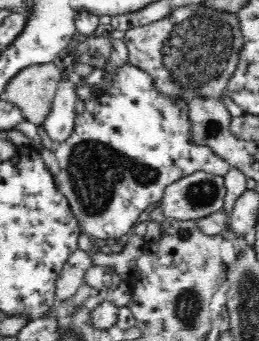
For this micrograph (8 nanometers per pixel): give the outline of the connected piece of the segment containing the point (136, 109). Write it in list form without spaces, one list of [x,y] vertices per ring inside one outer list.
[[[122,64],[120,68],[118,76],[115,78],[113,91],[106,93],[106,95],[97,96],[96,99],[92,98],[85,101],[84,111],[77,114],[75,117],[72,135],[70,135],[64,143],[60,143],[54,152],[60,169],[57,175],[59,189],[66,196],[69,207],[79,221],[79,226],[84,229],[84,233],[86,233],[90,239],[94,239],[98,243],[110,243],[113,238],[122,237],[122,235],[128,233],[128,231],[134,227],[136,221],[140,219],[140,213],[147,207],[150,207],[153,203],[160,201],[166,187],[172,185],[172,183],[178,181],[178,179],[182,179],[182,177],[186,177],[187,175],[194,173],[194,171],[200,170],[214,173],[214,175],[225,175],[228,168],[231,166],[227,161],[224,161],[224,159],[209,151],[207,147],[192,145],[189,142],[189,106],[185,101],[173,101],[168,99],[168,97],[161,96],[156,92],[156,89],[153,89],[152,80],[150,80],[148,74],[144,71],[140,72],[140,69],[137,69],[137,67]]]

